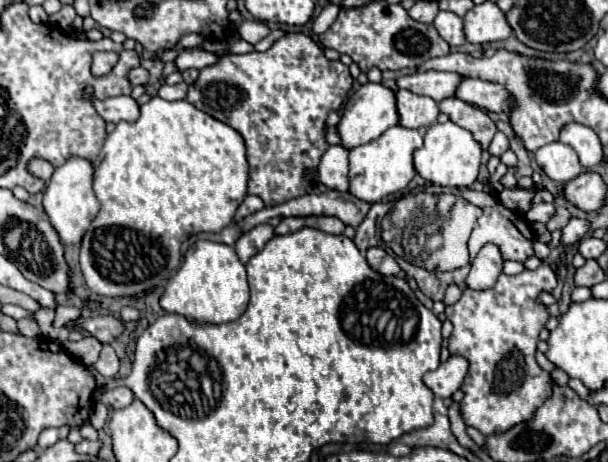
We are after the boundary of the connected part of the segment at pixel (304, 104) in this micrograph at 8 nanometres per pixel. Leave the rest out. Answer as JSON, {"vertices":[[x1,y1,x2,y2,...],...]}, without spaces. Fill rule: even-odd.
{"vertices":[[287,33,283,39,275,41,275,43,273,43,267,51,263,51,263,53,251,51,251,53,245,53,245,55,225,55,225,57,221,57,219,63,201,69,197,81,195,81,193,85,189,85,187,101,193,103,197,109,205,111,207,115,211,115,211,117,215,117,215,119,219,119,219,121,231,125,233,129,237,129,237,131,241,133,241,137,243,137,243,141,245,141,245,145,247,145,249,193,251,193,251,195,259,195,259,197,265,201,267,207,273,207,273,205,277,205,277,203,285,203,285,201,289,201,289,199,295,199,295,197,301,197,301,195,307,193,309,181,305,179,303,171,305,171,305,169,313,169,313,171,315,171,315,169,317,169,321,155,323,155,323,153,327,151,327,147,329,147,327,141,325,141,325,119,327,119,327,115,329,115,331,111,339,111,339,109,343,107,343,103,345,103,345,99,347,99,349,91,351,91,351,85,353,85,353,77,351,77,347,65,343,65,341,61,329,61,329,59,323,55,323,49,321,49,311,37,307,37,307,35,303,35,303,33]]}

